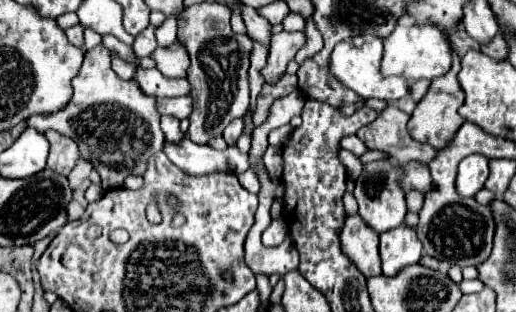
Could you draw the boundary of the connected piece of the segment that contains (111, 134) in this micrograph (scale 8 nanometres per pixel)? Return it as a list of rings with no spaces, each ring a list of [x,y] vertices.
[[[104,45],[88,51],[80,73],[72,79],[74,95],[58,113],[32,115],[26,119],[28,127],[40,133],[48,129],[76,141],[80,157],[90,161],[102,177],[104,191],[122,187],[128,175],[144,175],[148,159],[164,149],[164,133],[160,129],[160,113],[156,111],[156,97],[146,95],[140,85],[130,79],[120,79],[110,67],[110,53]]]

